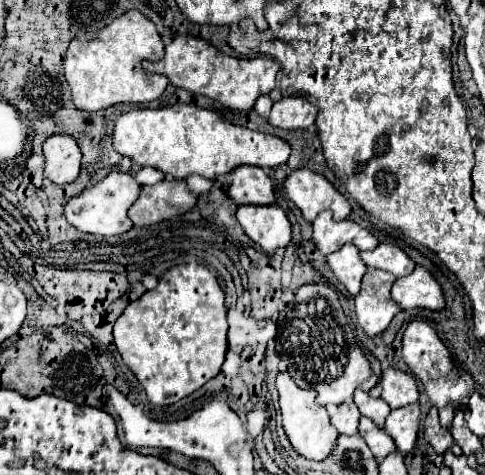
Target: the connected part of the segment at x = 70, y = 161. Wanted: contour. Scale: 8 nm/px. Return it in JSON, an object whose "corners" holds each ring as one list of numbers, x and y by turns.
{"corners":[[53,134,43,142,45,176,55,184,69,184,79,176,81,150,73,136]]}

